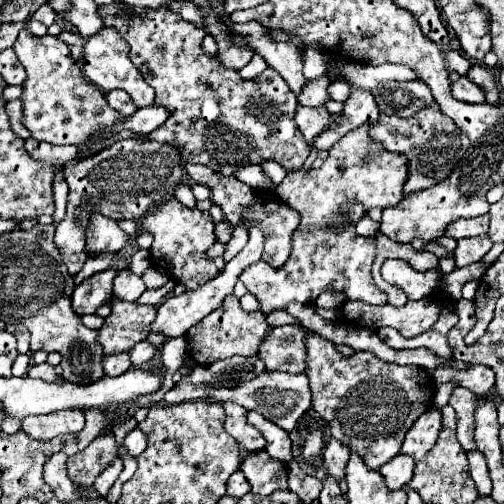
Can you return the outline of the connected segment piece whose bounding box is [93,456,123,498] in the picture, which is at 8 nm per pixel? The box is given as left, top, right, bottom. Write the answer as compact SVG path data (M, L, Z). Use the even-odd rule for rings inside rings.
M117 456L99 476L97 476L97 480L95 480L95 490L97 490L97 494L99 496L107 496L107 490L113 486L113 482L117 480L117 476L121 474L121 470L123 470L123 460Z

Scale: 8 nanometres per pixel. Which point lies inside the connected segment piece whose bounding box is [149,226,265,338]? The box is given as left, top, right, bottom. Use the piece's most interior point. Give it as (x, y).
(176, 315)

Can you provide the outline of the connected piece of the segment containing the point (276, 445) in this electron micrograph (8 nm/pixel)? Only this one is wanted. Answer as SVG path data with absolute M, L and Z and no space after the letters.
M249 412L247 420L261 430L261 434L267 438L267 450L273 454L273 458L281 462L291 462L293 460L293 450L291 450L291 440L289 434L283 428L277 428L275 424L267 422L261 414Z

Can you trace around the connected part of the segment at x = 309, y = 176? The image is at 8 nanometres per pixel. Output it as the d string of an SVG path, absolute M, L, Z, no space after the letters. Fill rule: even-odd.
M361 126L341 138L329 150L321 168L287 172L285 180L277 186L279 198L301 214L297 230L305 232L313 224L343 230L343 226L347 226L347 218L341 212L343 204L361 204L367 212L371 208L385 208L403 200L401 188L407 180L405 156L385 152L379 144L369 140L367 130L369 126Z

